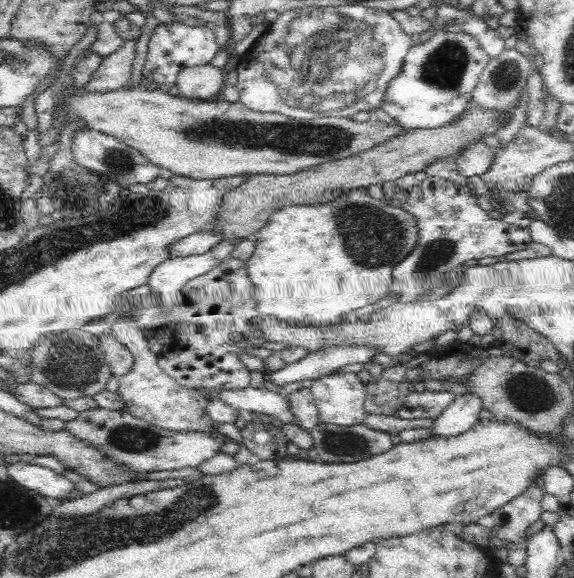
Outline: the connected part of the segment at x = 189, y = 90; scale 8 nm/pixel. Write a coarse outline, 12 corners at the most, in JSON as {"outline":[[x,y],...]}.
{"outline":[[211,63],[180,71],[178,95],[219,99],[223,68]]}

